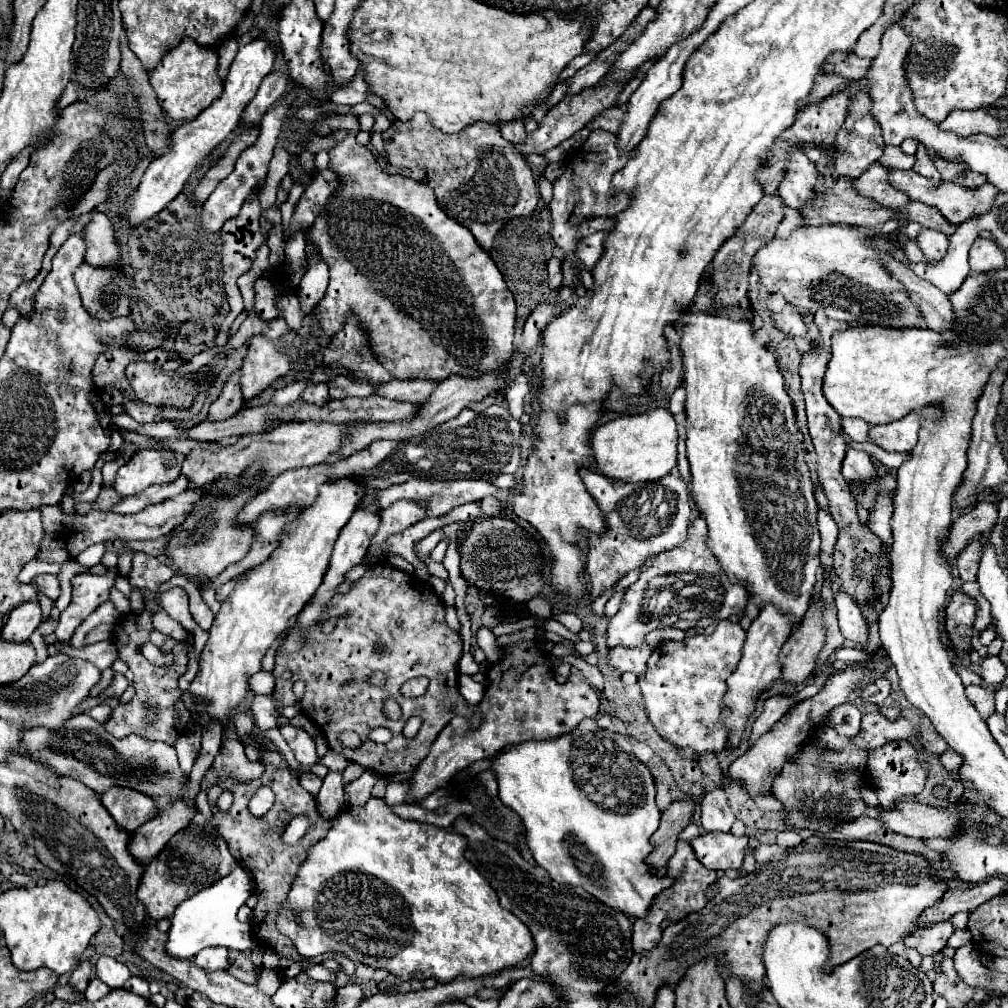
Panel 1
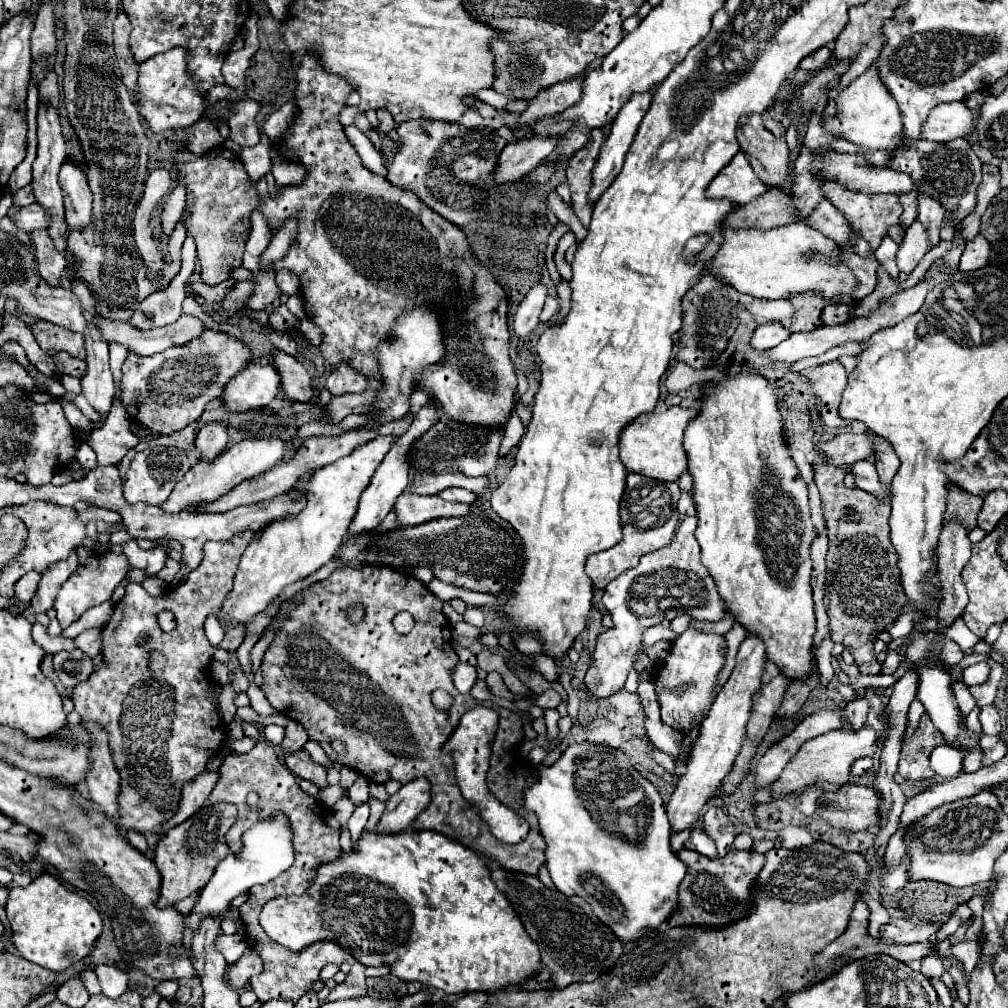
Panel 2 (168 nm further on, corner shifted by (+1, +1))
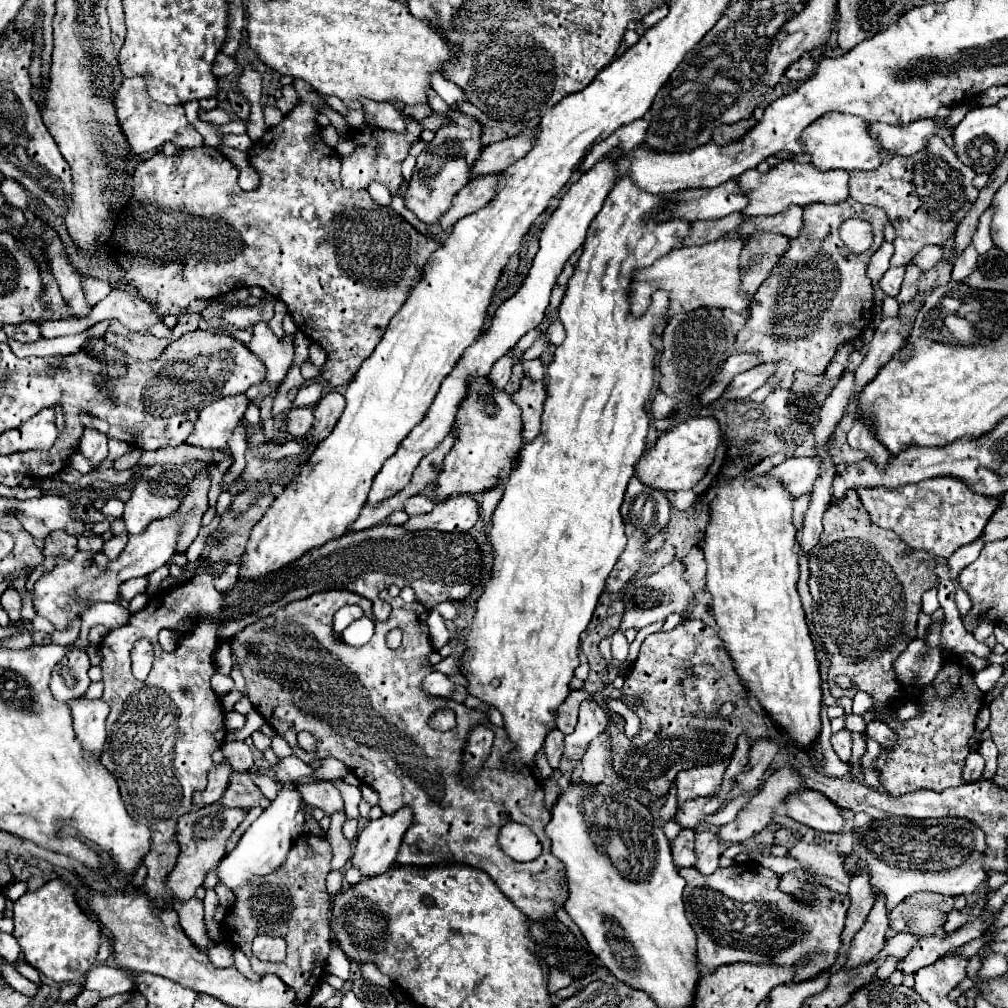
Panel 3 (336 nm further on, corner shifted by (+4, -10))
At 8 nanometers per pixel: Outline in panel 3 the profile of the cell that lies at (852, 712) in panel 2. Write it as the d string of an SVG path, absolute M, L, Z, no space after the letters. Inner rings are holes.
M840 730L832 736L832 746L844 764L850 764L850 748L852 748L850 734L852 734L850 730Z

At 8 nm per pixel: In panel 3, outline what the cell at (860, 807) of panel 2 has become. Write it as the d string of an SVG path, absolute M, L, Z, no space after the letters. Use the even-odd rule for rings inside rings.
M798 790L784 800L786 816L820 832L840 832L842 816L838 806L816 790Z

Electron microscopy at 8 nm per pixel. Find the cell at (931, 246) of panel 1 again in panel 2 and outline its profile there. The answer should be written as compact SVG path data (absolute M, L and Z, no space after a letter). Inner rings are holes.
M919 219L913 221L913 225L907 229L903 243L899 245L897 251L897 265L901 271L911 273L919 261L931 251L931 241L929 241L929 233L923 227L923 223Z

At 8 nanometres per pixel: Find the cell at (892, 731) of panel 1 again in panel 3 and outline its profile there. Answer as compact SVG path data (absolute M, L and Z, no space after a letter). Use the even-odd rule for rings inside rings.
M784 766L766 780L764 788L758 794L750 798L750 804L746 804L746 808L738 812L736 820L722 826L716 836L724 844L746 842L768 826L774 810L784 802L790 792L796 790L804 790L802 778L790 766Z

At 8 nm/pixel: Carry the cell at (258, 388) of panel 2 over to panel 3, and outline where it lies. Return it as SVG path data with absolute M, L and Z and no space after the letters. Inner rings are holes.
M238 394L208 404L198 414L198 422L194 424L194 430L188 436L186 444L206 450L226 448L238 420L244 416L248 408L248 402L250 400L244 394Z

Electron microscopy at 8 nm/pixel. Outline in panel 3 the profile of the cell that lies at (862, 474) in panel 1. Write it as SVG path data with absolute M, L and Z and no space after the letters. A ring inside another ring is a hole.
M952 476L930 478L900 488L862 488L858 494L874 524L896 532L912 550L924 550L938 558L950 558L956 548L980 538L992 512L1002 502L1002 496L976 494Z

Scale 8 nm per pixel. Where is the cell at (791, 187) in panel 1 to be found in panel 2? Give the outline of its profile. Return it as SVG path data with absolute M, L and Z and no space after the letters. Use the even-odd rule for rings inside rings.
M761 113L761 115L751 115L747 119L741 121L739 129L737 129L737 139L743 147L743 153L747 155L751 167L755 169L755 173L759 175L759 179L769 185L769 187L785 187L791 179L791 157L789 157L789 149L785 143L785 127L775 121L769 113Z

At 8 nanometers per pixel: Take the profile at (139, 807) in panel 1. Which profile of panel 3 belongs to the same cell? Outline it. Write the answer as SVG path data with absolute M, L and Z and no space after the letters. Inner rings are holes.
M80 698L80 700L72 700L68 704L70 704L72 716L74 716L76 738L80 740L80 744L84 746L86 752L100 756L104 740L106 740L104 722L110 712L108 704L102 698L98 698L98 700Z

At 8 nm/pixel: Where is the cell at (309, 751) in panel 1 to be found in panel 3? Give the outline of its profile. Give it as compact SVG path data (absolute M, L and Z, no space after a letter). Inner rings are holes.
M320 782L320 784L302 784L298 786L302 798L306 804L320 808L326 816L332 816L334 812L344 812L344 802L336 786L330 782Z

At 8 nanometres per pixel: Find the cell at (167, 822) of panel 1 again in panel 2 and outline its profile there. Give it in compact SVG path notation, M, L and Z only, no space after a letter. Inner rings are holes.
M201 773L199 777L195 777L193 781L189 781L183 787L183 797L179 801L179 809L177 813L161 827L161 833L167 833L169 829L173 829L173 825L179 825L181 821L187 821L197 809L201 809L211 793L211 789L217 783L217 773Z

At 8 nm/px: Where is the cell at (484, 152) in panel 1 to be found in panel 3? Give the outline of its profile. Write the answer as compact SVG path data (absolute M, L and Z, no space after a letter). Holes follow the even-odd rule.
M430 90L428 106L434 112L442 112L442 116L450 116L450 124L446 124L446 128L440 128L436 132L436 138L428 144L426 154L418 156L414 176L406 190L404 202L424 224L436 224L440 216L450 208L452 198L468 184L472 166L482 152L482 144L480 144L482 124L476 118L450 108L434 90Z

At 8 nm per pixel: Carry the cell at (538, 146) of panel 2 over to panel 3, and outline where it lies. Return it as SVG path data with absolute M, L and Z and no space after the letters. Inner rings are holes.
M488 174L482 178L470 180L466 184L466 188L462 188L462 192L458 192L458 196L454 196L454 204L450 206L450 212L446 212L446 216L442 216L442 220L438 222L440 230L446 232L458 220L462 220L468 214L474 214L484 204L488 204L494 196L498 178L500 178L500 174Z

